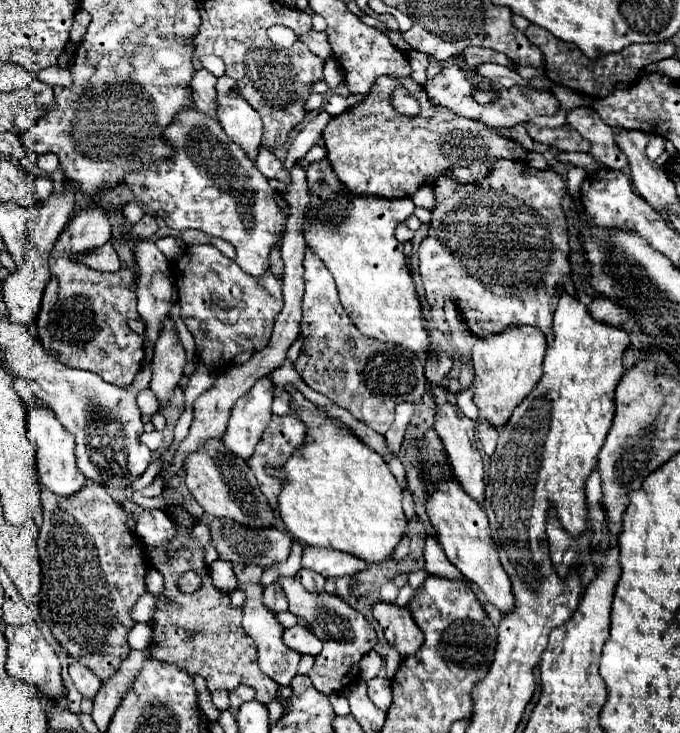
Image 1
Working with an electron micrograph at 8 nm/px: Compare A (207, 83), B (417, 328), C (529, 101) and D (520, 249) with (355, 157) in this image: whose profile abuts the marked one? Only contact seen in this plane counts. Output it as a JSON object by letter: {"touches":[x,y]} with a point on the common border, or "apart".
{"A":"apart","B":{"touches":[360,193]},"C":{"touches":[456,111]},"D":{"touches":[482,179]}}

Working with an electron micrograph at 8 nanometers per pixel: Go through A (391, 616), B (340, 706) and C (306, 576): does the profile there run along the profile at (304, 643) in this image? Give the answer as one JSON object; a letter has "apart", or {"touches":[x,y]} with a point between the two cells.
{"A":"apart","B":"apart","C":"apart"}

